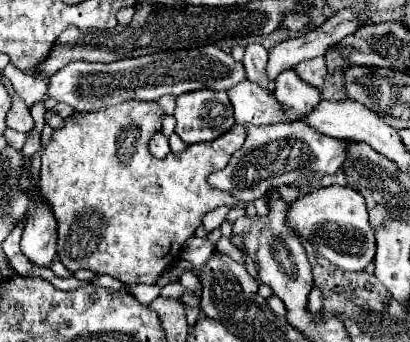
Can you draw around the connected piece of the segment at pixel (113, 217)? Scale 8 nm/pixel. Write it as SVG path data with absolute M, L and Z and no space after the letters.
M127 101L93 113L73 113L65 119L65 127L53 133L53 141L41 157L39 191L45 203L51 205L57 219L57 255L71 273L77 269L89 269L95 273L107 273L127 285L153 285L165 269L179 261L181 249L187 239L195 235L205 213L219 205L237 205L229 193L211 189L207 185L207 175L223 169L229 157L241 149L245 141L245 127L235 125L229 133L223 133L215 141L197 143L181 153L157 159L149 153L147 143L151 135L159 131L161 115L163 109L157 103Z

